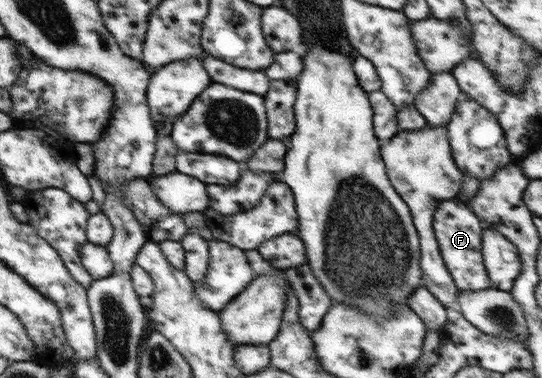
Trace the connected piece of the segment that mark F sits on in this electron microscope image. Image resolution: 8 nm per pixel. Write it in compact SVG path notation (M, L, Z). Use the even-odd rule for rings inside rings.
M457 198L443 200L433 216L433 229L439 251L460 291L479 291L492 287L483 263L481 251L483 229L480 221L473 211L468 209L467 204Z

